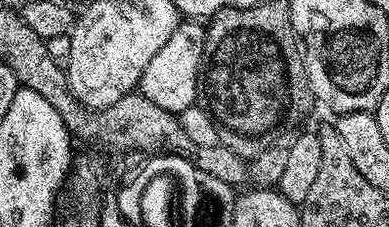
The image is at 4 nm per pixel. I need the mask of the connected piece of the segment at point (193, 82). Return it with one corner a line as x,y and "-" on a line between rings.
183,19
168,42
153,55
148,66
144,66
140,95
175,114
188,110
200,96
202,59
206,55
206,28
198,24
201,23
197,19

